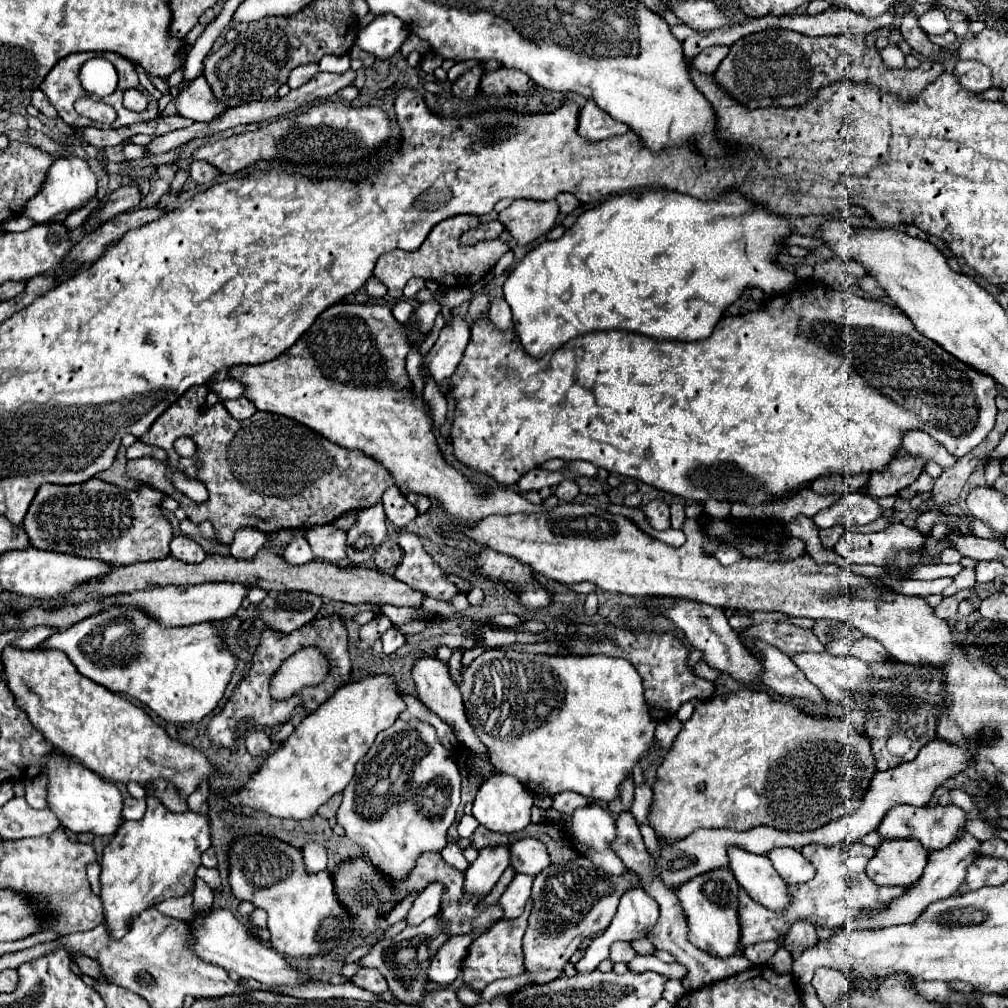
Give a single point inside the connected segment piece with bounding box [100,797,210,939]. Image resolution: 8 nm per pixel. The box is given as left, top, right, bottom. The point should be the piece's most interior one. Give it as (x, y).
(149, 860)

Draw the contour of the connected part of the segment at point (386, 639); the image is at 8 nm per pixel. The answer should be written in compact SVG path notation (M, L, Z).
M394 627L392 629L388 629L384 635L382 635L382 649L384 649L384 653L394 653L398 647L402 647L406 643L406 639L404 639L404 635L400 633L400 631L396 631Z

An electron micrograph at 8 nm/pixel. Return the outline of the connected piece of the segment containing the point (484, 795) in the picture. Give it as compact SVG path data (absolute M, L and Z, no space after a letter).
M494 773L490 775L490 779L486 779L474 799L474 817L480 821L480 825L484 825L490 831L498 831L498 833L512 833L512 831L520 831L530 823L530 809L532 809L532 801L534 795L516 779L504 773Z

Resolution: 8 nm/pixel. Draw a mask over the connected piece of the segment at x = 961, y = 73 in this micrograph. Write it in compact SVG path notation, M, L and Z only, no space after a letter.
M958 61L954 75L968 91L986 91L992 87L992 73L980 61Z

